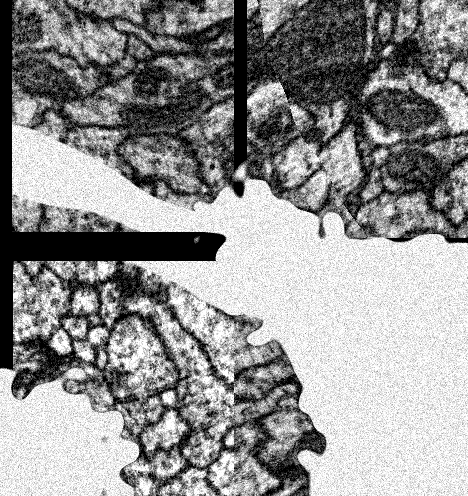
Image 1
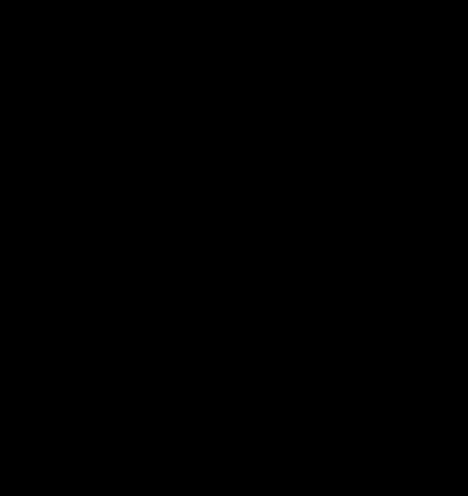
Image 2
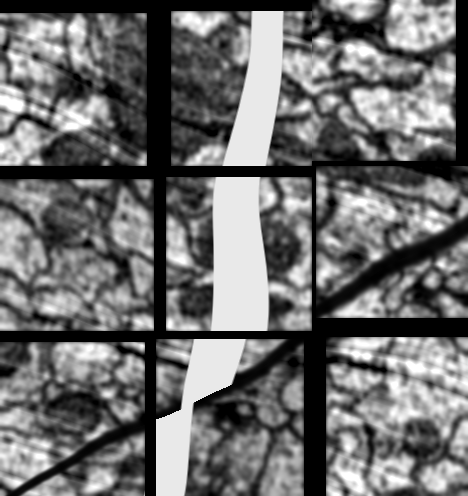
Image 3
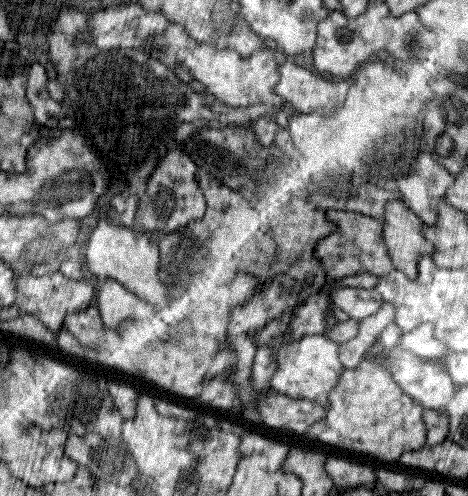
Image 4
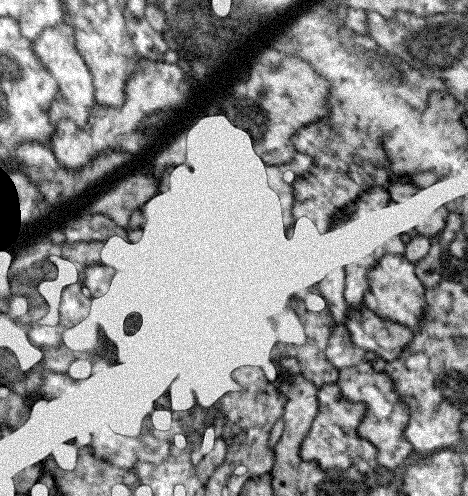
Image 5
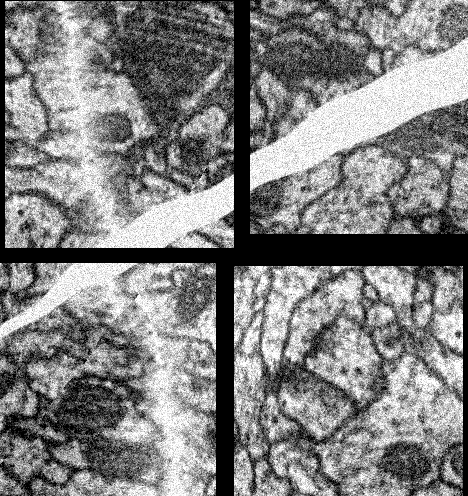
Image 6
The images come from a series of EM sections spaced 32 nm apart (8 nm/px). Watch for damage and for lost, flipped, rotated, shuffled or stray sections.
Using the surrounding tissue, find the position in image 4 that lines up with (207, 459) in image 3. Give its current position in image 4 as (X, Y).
(171, 484)

